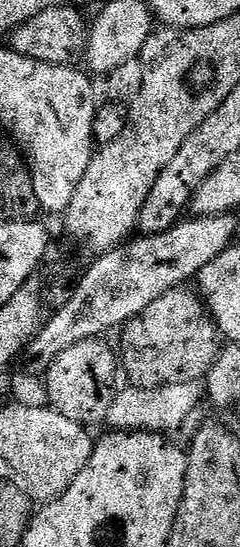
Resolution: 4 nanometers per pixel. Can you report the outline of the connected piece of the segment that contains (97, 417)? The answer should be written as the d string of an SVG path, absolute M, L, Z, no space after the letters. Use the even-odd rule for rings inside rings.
M90 339L65 350L46 369L45 387L50 407L56 408L62 418L71 418L75 423L86 426L99 424L108 419L115 401L115 371L117 369L117 352L106 344L106 339Z

